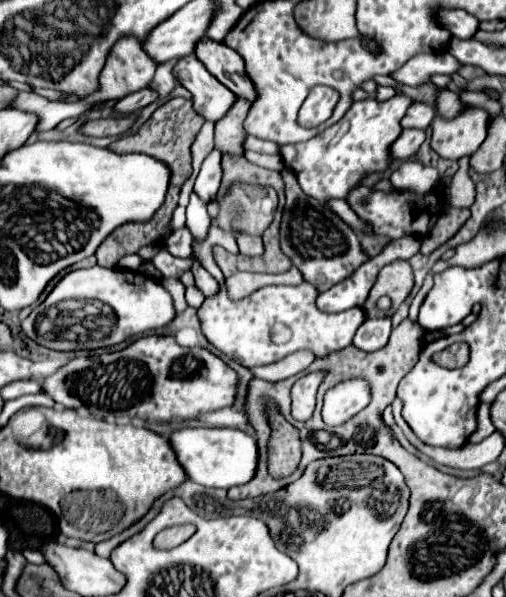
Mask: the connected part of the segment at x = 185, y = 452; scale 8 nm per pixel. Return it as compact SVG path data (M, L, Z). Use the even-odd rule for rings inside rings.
M181 428L169 436L169 444L185 476L207 488L233 488L247 484L257 468L257 442L235 428Z

